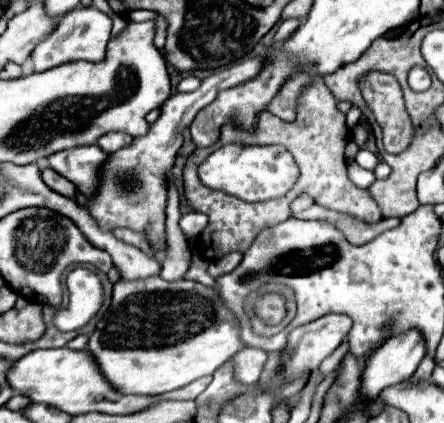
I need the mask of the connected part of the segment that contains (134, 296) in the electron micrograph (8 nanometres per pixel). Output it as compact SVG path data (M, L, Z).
M148 277L136 281L120 279L114 283L112 303L106 315L98 321L96 331L88 339L88 353L96 357L100 373L122 395L164 395L180 389L194 379L212 375L222 363L232 359L244 347L234 315L220 303L216 289L208 289L196 281L164 281Z

